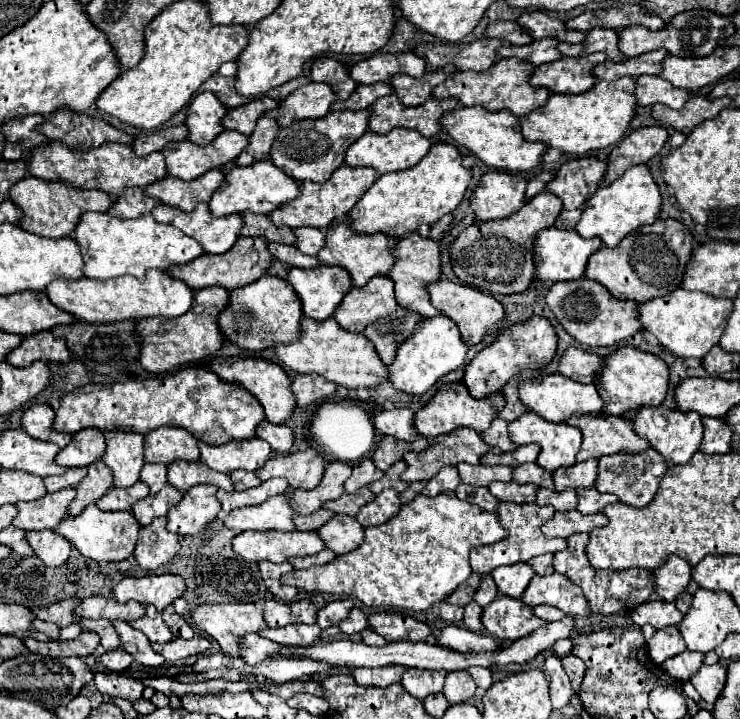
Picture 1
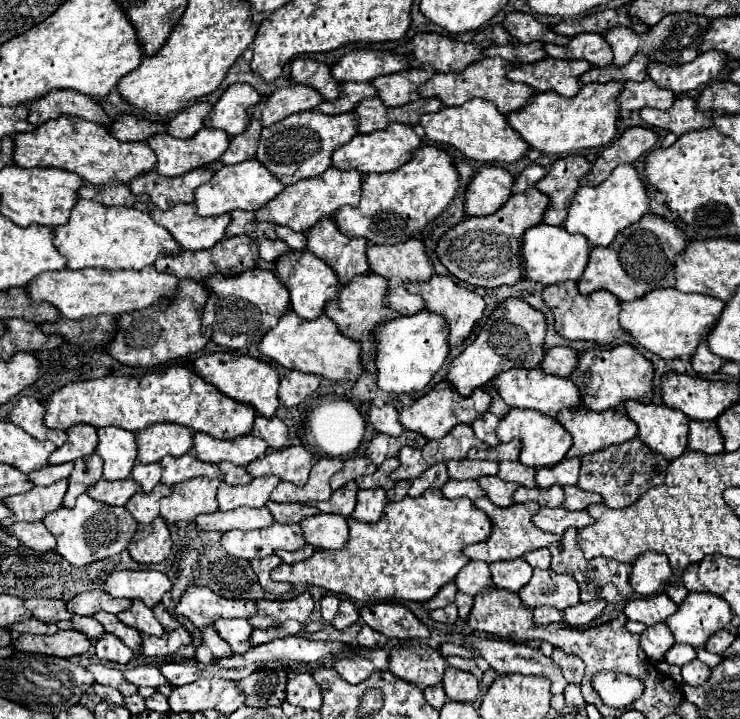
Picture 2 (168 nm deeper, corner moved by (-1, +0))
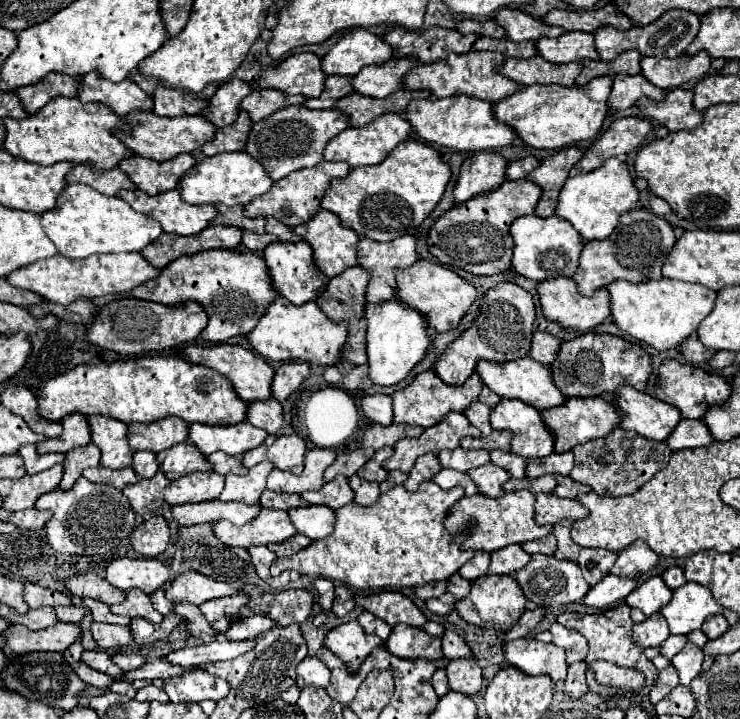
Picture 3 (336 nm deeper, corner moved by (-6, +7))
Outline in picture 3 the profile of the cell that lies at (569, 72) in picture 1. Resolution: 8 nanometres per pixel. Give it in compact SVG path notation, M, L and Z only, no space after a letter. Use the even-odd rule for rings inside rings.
M541 56L533 58L505 58L501 72L509 80L517 80L521 86L531 84L561 84L561 86L573 86L577 74L581 72L581 62L569 62L569 64L551 64L543 60Z

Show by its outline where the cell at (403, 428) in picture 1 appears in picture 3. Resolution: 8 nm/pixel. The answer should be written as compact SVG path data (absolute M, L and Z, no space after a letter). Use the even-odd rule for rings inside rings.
M373 394L365 396L361 402L361 410L367 418L371 418L377 424L389 426L393 422L393 404L387 394Z

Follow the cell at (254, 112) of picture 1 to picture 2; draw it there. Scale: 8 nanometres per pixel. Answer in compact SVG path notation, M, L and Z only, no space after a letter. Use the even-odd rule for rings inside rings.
M240 83L230 85L220 97L220 101L212 107L204 125L214 129L224 129L230 137L240 135L240 131L246 131L250 123L248 107L260 101L262 97L250 85L240 85Z

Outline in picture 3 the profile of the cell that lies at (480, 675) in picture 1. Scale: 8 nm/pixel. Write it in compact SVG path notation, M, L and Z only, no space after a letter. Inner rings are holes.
M445 630L441 640L443 640L443 654L445 654L445 658L455 660L455 658L471 658L473 656L469 646L463 642L463 638L457 636L453 630Z

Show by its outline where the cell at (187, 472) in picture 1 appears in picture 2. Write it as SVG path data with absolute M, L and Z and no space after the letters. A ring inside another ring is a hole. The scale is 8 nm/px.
M182 455L182 457L164 457L160 461L162 465L162 483L166 485L176 485L194 477L208 477L208 479L224 479L224 475L220 475L218 465L210 465L204 463L200 459L196 459L194 455Z

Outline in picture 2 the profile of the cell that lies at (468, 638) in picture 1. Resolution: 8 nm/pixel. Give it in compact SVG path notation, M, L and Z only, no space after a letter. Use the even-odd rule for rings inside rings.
M466 635L464 643L480 653L482 659L488 661L492 669L502 675L520 673L520 675L544 675L552 681L552 695L562 695L564 687L568 685L560 667L546 657L540 649L532 649L526 643L514 643L506 639L492 639L492 637L476 637Z

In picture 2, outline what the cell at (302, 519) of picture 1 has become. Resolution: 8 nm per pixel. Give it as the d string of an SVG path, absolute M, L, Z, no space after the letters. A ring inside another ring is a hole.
M270 501L266 507L274 515L274 519L278 523L284 523L284 525L288 525L288 523L300 523L302 519L312 517L312 515L318 513L316 507L300 505L300 503L274 503L274 501Z

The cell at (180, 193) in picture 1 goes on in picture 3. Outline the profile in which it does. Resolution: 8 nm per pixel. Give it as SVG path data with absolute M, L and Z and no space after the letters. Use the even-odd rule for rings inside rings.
M191 154L175 156L167 162L155 162L141 156L131 156L121 160L119 168L133 180L133 184L147 192L149 196L155 196L165 190L177 188L179 178L195 164L195 158Z

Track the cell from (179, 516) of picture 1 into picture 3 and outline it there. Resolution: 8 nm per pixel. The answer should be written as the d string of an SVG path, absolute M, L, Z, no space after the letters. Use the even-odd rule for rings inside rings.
M193 472L187 476L181 476L177 480L171 480L169 488L165 488L163 496L165 502L175 504L187 504L187 502L205 502L213 500L223 490L223 476L217 472Z

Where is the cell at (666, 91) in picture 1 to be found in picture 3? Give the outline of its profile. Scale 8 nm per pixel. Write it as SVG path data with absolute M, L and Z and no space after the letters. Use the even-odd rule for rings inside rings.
M617 74L613 76L613 88L609 96L609 106L615 110L625 110L633 106L641 96L649 96L653 100L663 100L665 92L657 90L643 74Z

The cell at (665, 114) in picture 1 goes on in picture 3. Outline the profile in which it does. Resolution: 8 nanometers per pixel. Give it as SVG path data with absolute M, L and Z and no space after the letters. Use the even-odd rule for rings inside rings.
M673 88L665 94L665 100L657 102L643 96L637 102L641 114L667 130L691 130L703 122L703 114L693 108L693 92L683 88Z

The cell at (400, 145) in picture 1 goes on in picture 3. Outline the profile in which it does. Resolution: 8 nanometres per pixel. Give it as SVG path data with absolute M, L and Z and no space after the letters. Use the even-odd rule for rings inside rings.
M385 114L385 116L379 116L377 120L373 120L373 124L367 124L363 128L355 128L355 126L345 128L339 136L329 140L329 144L323 152L323 160L335 160L335 162L341 160L341 162L347 162L351 168L379 164L391 154L391 150L399 142L407 140L409 134L411 134L411 124L401 114Z

